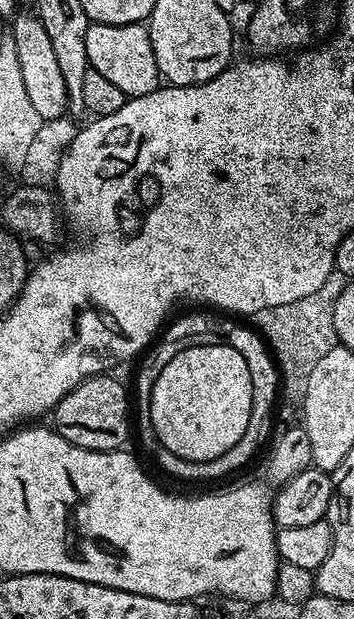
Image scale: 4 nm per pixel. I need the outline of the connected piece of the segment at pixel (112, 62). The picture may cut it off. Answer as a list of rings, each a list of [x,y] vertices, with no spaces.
[[[88,23],[85,30],[85,54],[88,65],[108,82],[114,82],[128,98],[144,96],[161,87],[157,58],[153,54],[153,42],[151,35],[147,33],[146,23]]]

